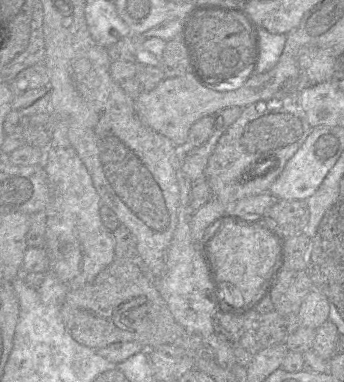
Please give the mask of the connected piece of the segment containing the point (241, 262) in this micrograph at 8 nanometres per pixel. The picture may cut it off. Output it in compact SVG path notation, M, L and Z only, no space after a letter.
M227 223L208 247L208 258L218 281L229 282L241 292L244 302L250 302L257 296L259 288L274 269L278 258L284 254L281 241L268 230L253 226Z

